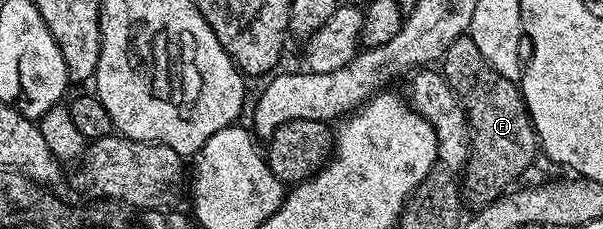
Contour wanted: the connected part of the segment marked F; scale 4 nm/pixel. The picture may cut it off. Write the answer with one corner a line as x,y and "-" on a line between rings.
470,34
457,38
449,50
445,50
441,61
443,77
457,94
467,111
467,125
471,127
471,155
465,169
465,188
479,199
490,202
499,199
509,186
535,160
540,151
535,127
527,113
520,85
505,78
485,62
477,42

